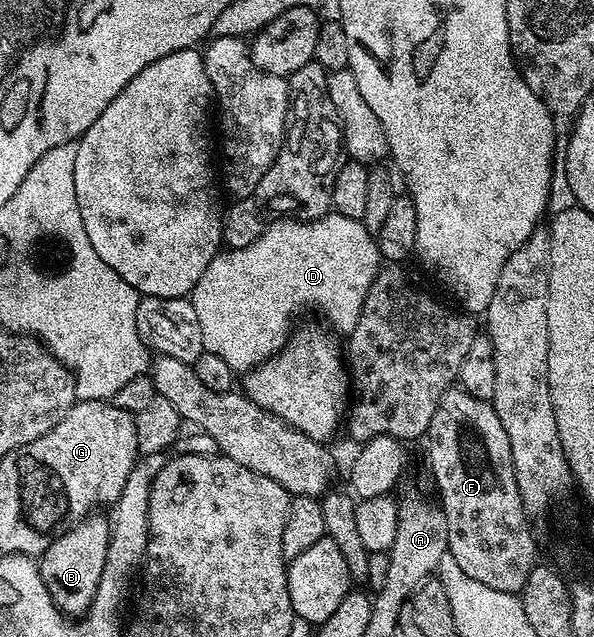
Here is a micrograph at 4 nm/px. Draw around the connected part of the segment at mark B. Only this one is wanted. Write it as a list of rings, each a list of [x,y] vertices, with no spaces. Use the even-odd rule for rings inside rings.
[[[103,514],[86,516],[79,524],[74,524],[38,557],[39,572],[47,584],[49,594],[55,605],[69,618],[78,618],[89,610],[89,606],[97,594],[101,572],[105,569],[106,552],[110,546],[111,523]]]

